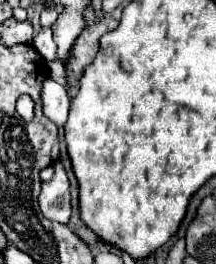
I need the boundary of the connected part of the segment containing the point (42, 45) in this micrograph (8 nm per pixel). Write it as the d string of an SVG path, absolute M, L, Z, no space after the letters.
M41 29L39 35L33 39L31 45L39 51L39 55L41 55L45 61L53 61L55 55L57 55L57 45L55 45L55 41L53 41L53 37L51 37L51 29Z

